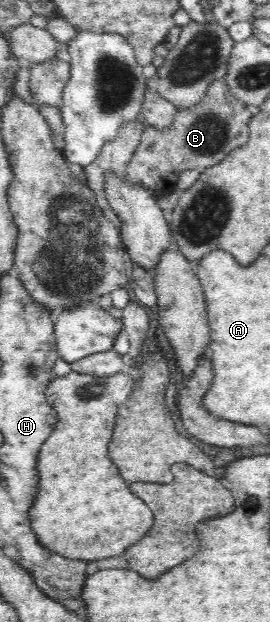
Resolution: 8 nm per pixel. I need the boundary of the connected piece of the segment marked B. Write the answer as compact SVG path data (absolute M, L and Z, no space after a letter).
M224 78L214 80L207 89L205 96L197 104L189 108L178 109L177 117L169 129L159 131L151 126L145 128L141 143L129 160L129 164L127 164L125 178L127 178L127 181L131 181L131 184L141 185L141 187L152 192L155 199L156 194L169 194L176 186L176 177L184 170L199 169L203 173L204 169L219 164L227 154L231 153L233 148L243 146L249 140L250 129L248 125L252 116L247 105L237 100L230 93L230 88Z

